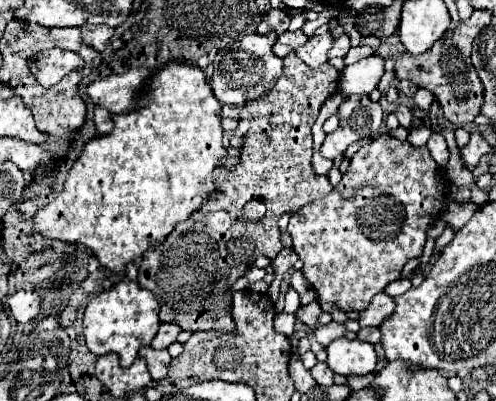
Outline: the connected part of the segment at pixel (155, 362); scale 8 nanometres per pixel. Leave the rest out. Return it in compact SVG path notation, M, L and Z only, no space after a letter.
M143 346L139 350L139 356L143 356L147 360L147 368L149 368L153 380L167 378L167 366L171 362L171 356L167 350L155 350L151 346Z

